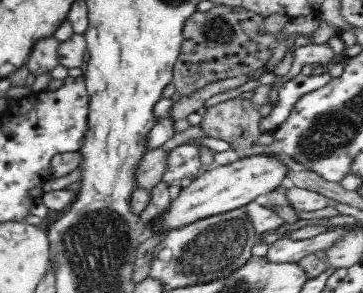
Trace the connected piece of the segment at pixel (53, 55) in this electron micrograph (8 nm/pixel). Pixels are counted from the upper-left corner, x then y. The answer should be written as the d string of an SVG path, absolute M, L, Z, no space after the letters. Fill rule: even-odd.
M55 36L39 38L33 42L32 49L26 59L29 72L38 75L47 75L58 65L59 40Z

